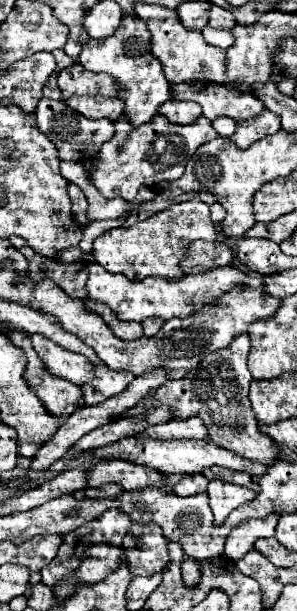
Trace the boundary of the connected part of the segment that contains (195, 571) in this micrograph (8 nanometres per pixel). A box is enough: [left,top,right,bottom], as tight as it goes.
[182,560,200,584]

